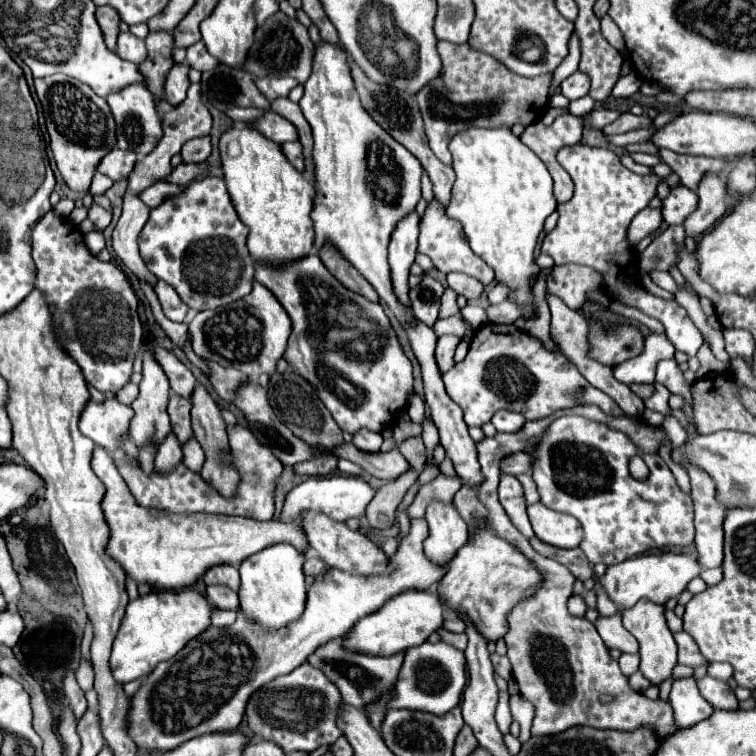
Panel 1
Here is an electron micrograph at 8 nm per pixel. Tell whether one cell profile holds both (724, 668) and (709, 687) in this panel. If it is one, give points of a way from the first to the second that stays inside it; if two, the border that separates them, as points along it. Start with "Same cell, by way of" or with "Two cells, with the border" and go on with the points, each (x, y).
Two cells, with the border (707, 674), (711, 675), (712, 677), (721, 679), (722, 681), (728, 682)

